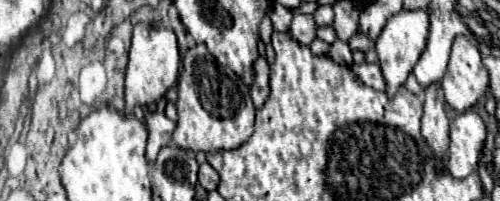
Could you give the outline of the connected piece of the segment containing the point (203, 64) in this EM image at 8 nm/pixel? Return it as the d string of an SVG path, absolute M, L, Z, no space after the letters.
M204 43L190 47L182 57L182 71L178 77L178 101L176 101L178 121L172 135L172 141L188 151L220 151L236 149L252 135L252 117L254 105L248 93L248 87L240 77L220 65Z

